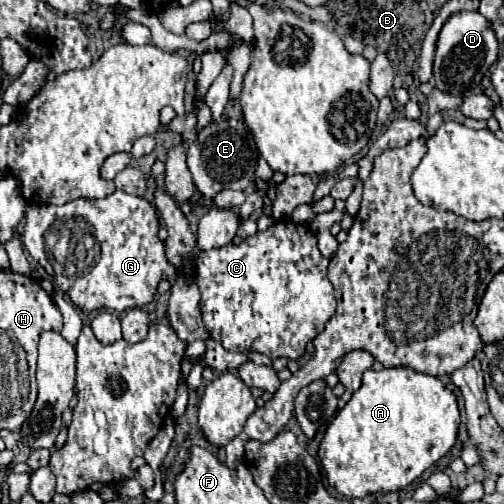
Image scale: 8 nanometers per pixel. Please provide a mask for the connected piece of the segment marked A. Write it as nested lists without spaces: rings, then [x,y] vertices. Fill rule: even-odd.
[[[392,367],[382,371],[368,369],[362,377],[362,387],[354,391],[346,407],[340,409],[334,421],[328,425],[318,455],[330,485],[334,485],[340,495],[352,499],[378,491],[390,493],[406,487],[426,469],[430,469],[440,457],[444,457],[456,443],[458,427],[458,397],[438,377],[414,371],[410,367]]]

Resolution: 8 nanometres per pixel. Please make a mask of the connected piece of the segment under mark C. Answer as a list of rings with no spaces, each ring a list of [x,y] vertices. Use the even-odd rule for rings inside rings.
[[[278,221],[266,231],[244,239],[240,245],[226,245],[210,251],[198,251],[196,257],[198,287],[202,293],[200,309],[202,319],[210,335],[222,343],[228,351],[258,351],[270,359],[288,357],[298,359],[306,351],[306,343],[312,341],[336,311],[334,287],[326,277],[328,259],[318,251],[316,235],[306,225],[292,221]]]

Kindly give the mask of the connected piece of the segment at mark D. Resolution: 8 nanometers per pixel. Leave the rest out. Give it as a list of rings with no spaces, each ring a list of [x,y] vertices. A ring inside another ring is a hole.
[[[456,11],[442,25],[436,41],[434,85],[440,91],[464,95],[474,89],[498,57],[498,41],[492,23],[480,11]]]

